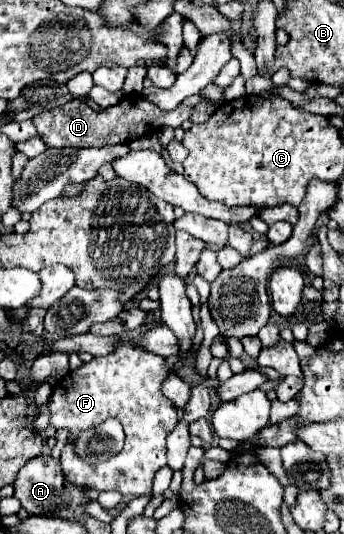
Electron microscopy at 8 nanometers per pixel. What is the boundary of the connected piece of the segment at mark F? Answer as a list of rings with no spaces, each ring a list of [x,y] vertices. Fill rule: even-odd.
[[[123,344],[113,354],[97,356],[81,368],[69,372],[61,384],[55,386],[49,402],[53,412],[51,424],[55,428],[71,430],[71,440],[61,452],[61,466],[69,482],[97,492],[119,490],[125,496],[151,496],[155,472],[167,466],[165,438],[179,422],[175,406],[161,394],[161,382],[167,378],[167,374],[169,370],[165,368],[165,360],[161,356]],[[109,416],[121,420],[127,434],[125,448],[111,456],[109,462],[101,462],[91,468],[77,456],[73,436],[93,424],[107,420]]]

